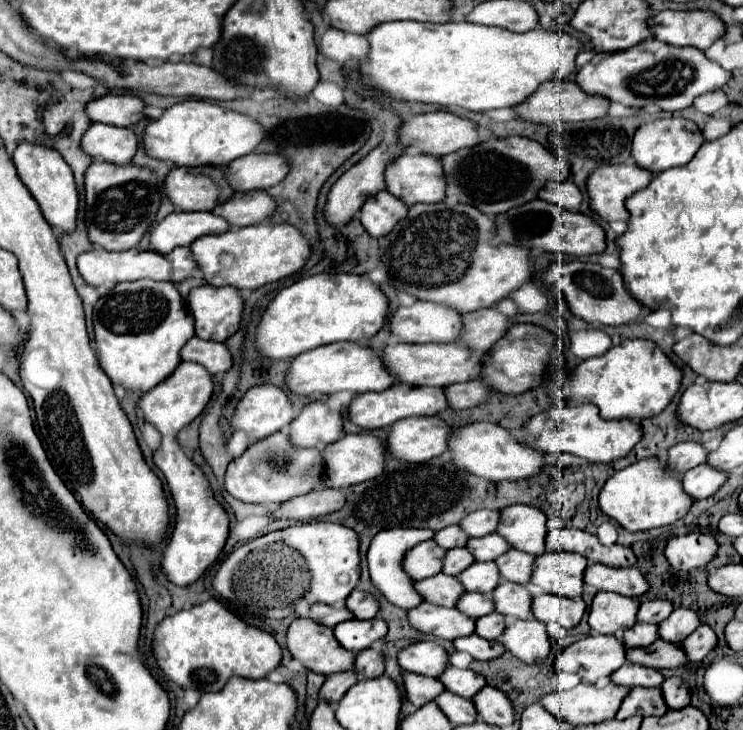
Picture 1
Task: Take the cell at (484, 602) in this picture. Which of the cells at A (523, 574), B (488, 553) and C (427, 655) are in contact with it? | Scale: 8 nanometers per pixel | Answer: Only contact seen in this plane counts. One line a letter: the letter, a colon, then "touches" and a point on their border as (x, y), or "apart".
A: apart
B: apart
C: apart

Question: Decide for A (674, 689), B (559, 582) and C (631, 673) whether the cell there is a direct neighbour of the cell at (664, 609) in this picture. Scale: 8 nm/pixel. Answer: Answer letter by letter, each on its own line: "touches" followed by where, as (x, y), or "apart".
A: apart
B: apart
C: apart

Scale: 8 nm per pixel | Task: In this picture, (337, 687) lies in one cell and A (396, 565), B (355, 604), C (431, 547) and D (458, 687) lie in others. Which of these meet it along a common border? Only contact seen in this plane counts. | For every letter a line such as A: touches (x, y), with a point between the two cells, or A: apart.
A: apart
B: apart
C: apart
D: apart

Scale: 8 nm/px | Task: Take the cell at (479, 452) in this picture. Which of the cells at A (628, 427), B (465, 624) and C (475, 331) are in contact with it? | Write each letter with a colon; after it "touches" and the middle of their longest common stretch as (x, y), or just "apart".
A: touches (534, 447)
B: apart
C: apart

